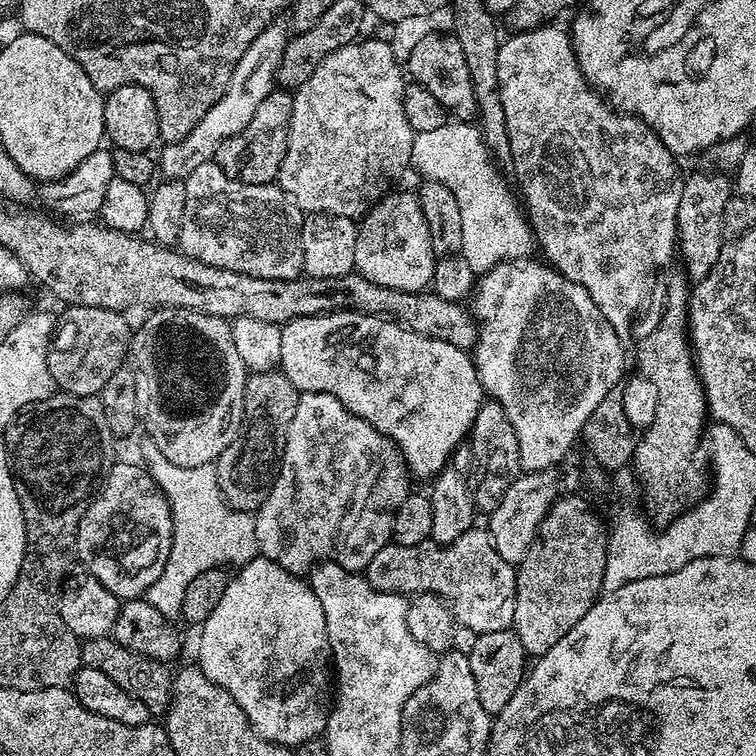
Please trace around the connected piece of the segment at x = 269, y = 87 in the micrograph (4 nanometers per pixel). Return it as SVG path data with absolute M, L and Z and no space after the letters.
M273 22L265 26L258 38L250 42L250 46L246 46L242 58L238 58L238 66L234 66L232 75L228 77L228 85L224 87L220 100L214 102L210 110L206 110L206 114L194 126L194 130L186 134L186 138L173 144L164 144L159 149L161 152L160 156L158 152L158 172L161 177L169 181L183 181L194 170L198 170L198 166L209 163L222 142L234 138L234 134L243 130L246 122L254 118L254 110L258 110L262 98L266 98L266 94L270 94L277 87L276 71L282 62L282 54L289 39L289 33L284 33L280 22Z

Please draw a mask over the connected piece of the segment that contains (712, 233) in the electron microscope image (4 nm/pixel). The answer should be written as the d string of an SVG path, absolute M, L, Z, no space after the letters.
M716 170L699 171L684 180L682 198L678 202L678 214L676 215L678 256L684 259L685 270L683 271L687 279L692 282L706 278L714 262L718 262L718 254L726 243L722 230L722 210L726 210L726 202L734 195L733 181L727 175Z

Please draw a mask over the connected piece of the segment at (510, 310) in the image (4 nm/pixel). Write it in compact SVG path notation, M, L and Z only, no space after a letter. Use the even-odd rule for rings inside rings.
M532 259L507 260L483 273L475 281L474 291L470 296L470 301L472 300L470 311L479 325L479 336L474 347L476 373L485 393L491 399L498 401L502 410L506 410L506 418L510 418L510 426L514 426L514 434L518 434L521 469L524 472L548 472L575 444L577 447L586 426L586 418L590 418L590 414L594 414L598 402L602 402L602 398L606 398L606 394L617 391L616 383L624 376L625 341L617 335L614 328L610 326L610 322L606 322L606 318L602 318L602 310L598 310L598 306L594 306L594 298L590 298L590 294L586 294L582 285L578 282L570 282L570 278L566 278L547 263L541 262L539 259L537 259L538 261Z

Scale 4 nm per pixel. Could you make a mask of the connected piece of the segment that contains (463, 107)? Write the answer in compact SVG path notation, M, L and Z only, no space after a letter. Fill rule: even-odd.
M428 32L408 52L406 72L415 83L426 86L438 102L457 121L468 122L476 116L474 86L470 82L470 69L466 67L466 54L462 54L462 42L454 34ZM412 75L412 76L411 76Z

